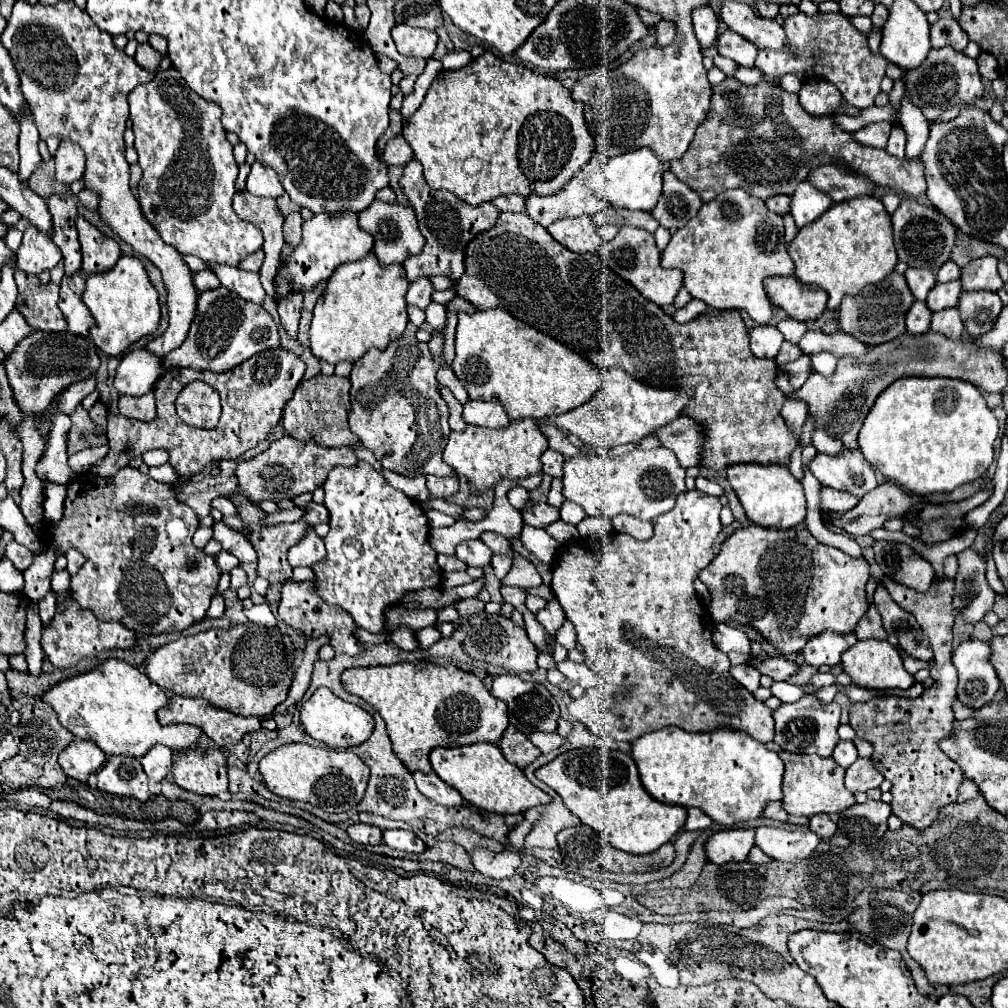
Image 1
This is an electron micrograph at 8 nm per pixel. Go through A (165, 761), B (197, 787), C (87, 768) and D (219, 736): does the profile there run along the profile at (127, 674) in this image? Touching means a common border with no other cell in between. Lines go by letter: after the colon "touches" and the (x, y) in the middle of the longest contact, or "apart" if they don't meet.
A: touches (154, 745)
B: touches (185, 751)
C: touches (95, 743)
D: touches (176, 724)

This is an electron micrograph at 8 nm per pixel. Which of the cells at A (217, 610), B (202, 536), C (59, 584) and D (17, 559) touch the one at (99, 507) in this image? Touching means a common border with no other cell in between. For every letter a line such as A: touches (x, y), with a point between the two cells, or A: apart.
A: touches (209, 605)
B: touches (193, 542)
C: touches (51, 579)
D: touches (31, 563)

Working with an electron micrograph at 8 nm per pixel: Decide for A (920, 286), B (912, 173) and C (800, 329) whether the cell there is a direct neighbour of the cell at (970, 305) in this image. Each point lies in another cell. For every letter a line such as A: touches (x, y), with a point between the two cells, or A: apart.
A: apart
B: apart
C: apart

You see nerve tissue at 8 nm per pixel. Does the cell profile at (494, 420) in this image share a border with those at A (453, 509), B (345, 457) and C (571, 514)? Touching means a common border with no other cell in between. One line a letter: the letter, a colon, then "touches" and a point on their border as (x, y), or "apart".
A: apart
B: apart
C: apart

